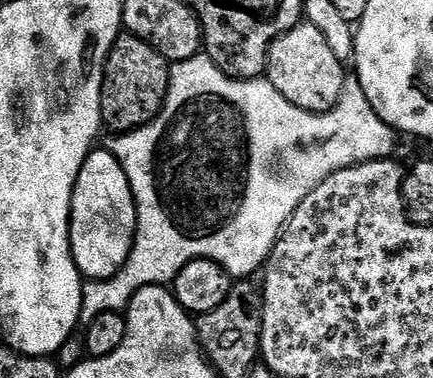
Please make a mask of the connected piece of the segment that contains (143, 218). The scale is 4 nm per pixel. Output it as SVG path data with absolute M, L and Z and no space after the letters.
M200 53L194 59L186 59L171 67L171 84L167 90L167 99L164 101L158 117L152 123L138 127L135 131L112 134L110 138L111 140L105 143L105 149L109 153L113 153L113 157L117 157L121 169L125 169L125 177L129 181L131 192L135 198L135 212L137 212L135 243L131 247L131 256L127 258L125 265L113 278L96 282L94 286L84 286L83 304L79 314L79 322L83 325L93 321L93 317L97 317L101 313L122 312L130 305L131 298L141 289L174 284L179 270L194 259L211 259L217 265L225 268L228 275L232 277L251 277L255 270L258 272L271 258L271 250L275 247L279 236L282 235L283 228L293 217L297 205L301 205L301 201L305 201L309 192L317 189L317 185L321 185L321 181L325 181L341 169L352 167L358 163L367 163L371 159L392 158L396 154L394 151L397 132L388 123L381 121L381 117L377 117L373 105L369 105L369 99L365 97L365 91L361 89L359 76L354 73L348 74L344 78L343 92L337 105L325 113L315 115L312 111L306 111L285 101L285 97L281 97L281 93L277 93L277 89L273 89L273 85L267 82L266 78L230 79L213 60L207 58L206 54Z

